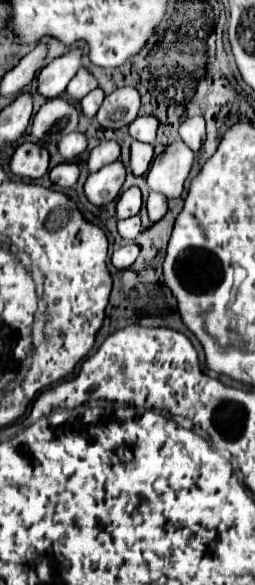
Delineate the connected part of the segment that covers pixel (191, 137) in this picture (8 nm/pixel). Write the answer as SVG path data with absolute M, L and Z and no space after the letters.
M192 116L192 118L186 118L182 124L180 124L180 138L184 140L184 144L198 152L204 144L204 138L206 138L206 128L204 128L204 118L202 116Z

